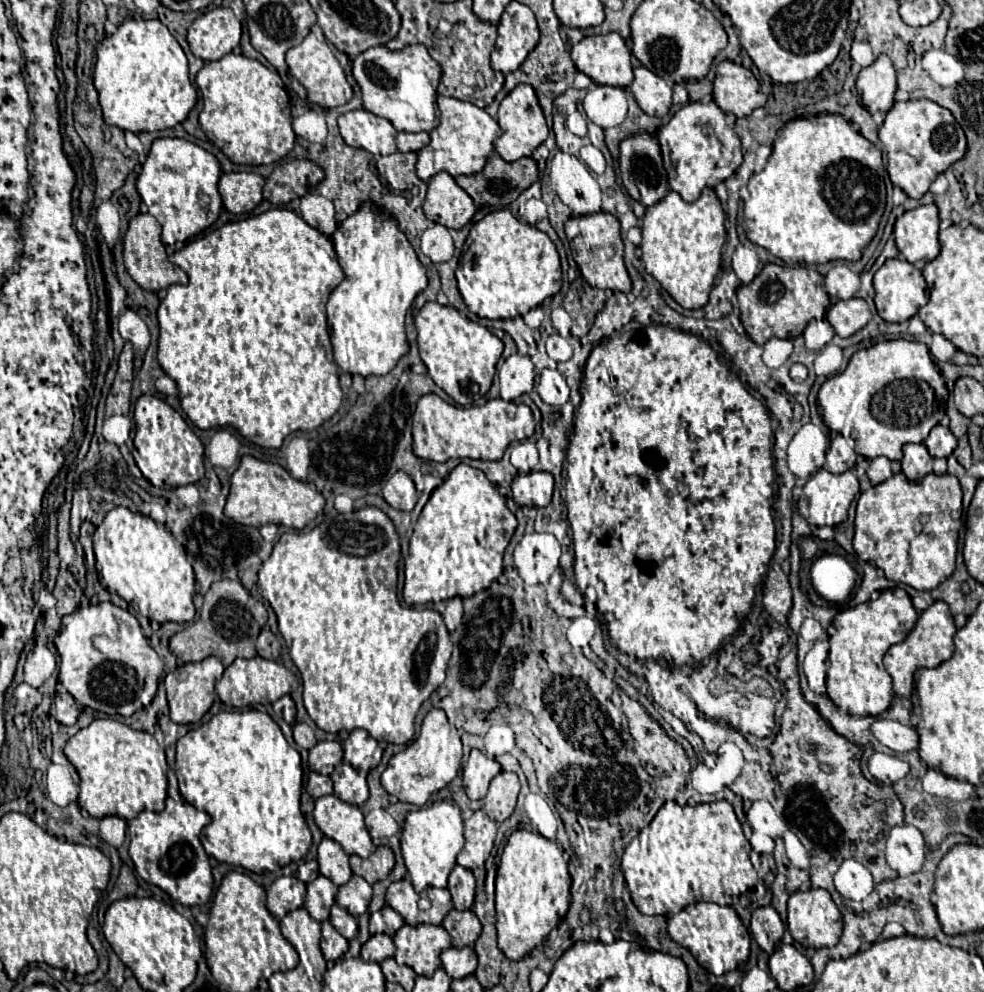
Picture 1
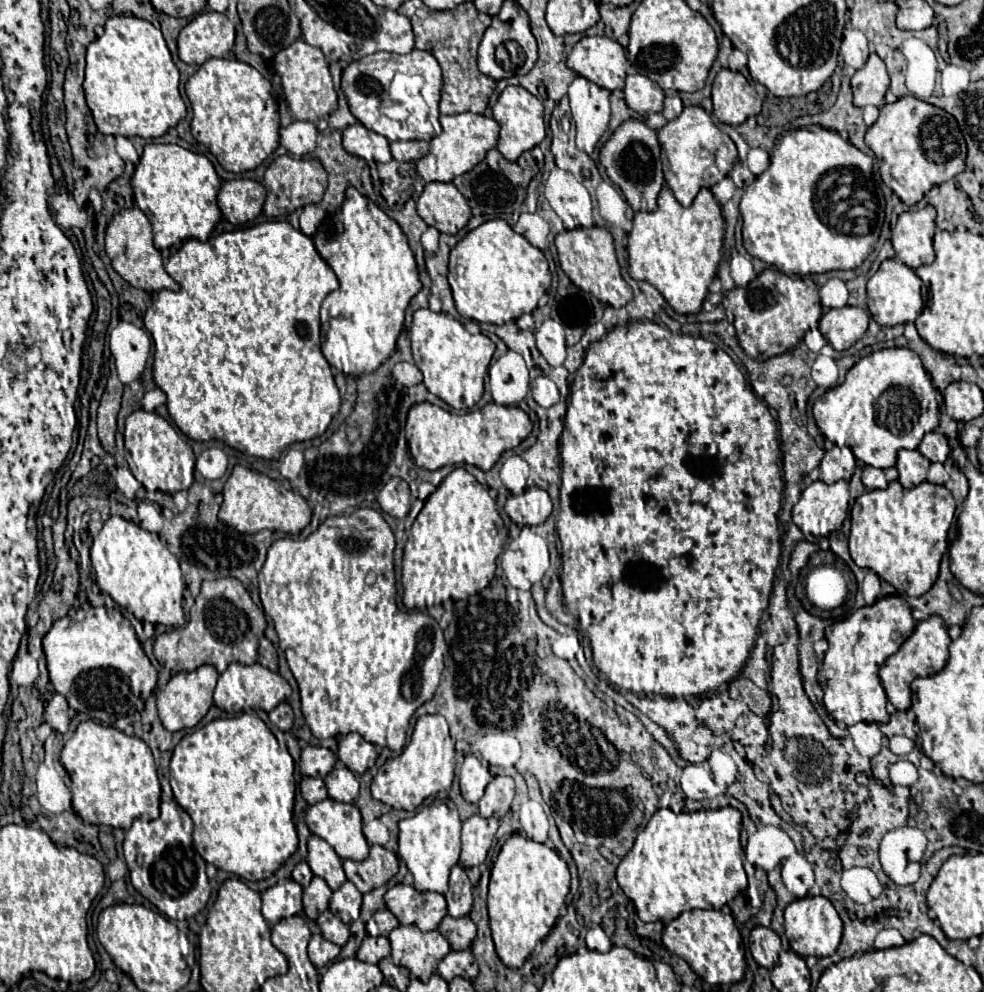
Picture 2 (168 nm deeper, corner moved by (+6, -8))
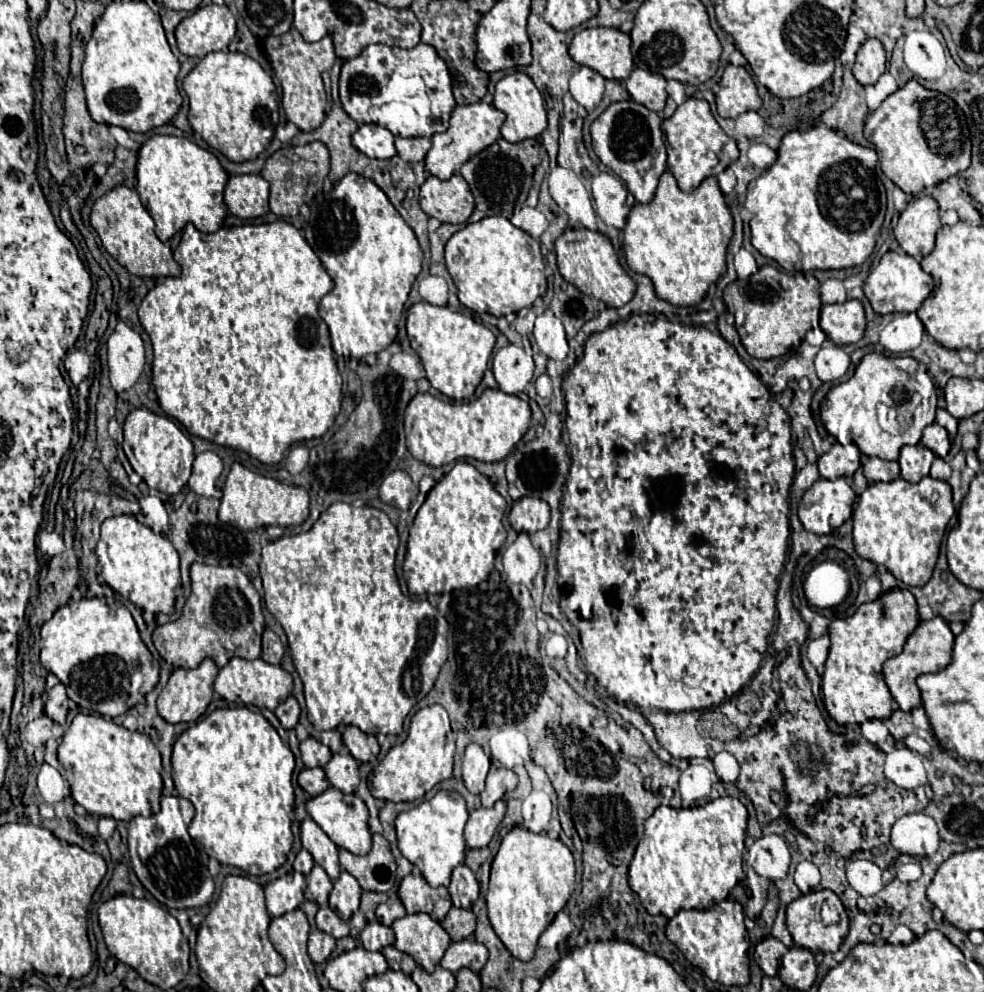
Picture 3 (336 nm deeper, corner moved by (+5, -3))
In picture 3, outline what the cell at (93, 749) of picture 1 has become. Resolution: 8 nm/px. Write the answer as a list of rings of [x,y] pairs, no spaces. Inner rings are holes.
[[[77,715],[59,743],[59,763],[65,767],[65,777],[71,783],[71,797],[93,815],[131,821],[137,815],[149,817],[159,811],[163,787],[162,760],[149,735],[129,731],[123,725],[103,719],[101,715]]]

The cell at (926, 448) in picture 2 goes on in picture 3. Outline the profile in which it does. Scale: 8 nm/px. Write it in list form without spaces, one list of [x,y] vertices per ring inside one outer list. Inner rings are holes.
[[[931,423],[929,427],[925,427],[921,443],[927,449],[931,449],[937,457],[945,457],[949,453],[949,447],[951,447],[951,439],[949,439],[947,431],[937,423]]]

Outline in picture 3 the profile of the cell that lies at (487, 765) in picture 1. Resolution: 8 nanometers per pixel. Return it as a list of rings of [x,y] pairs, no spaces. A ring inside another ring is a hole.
[[[471,743],[463,755],[463,783],[469,793],[479,795],[485,789],[485,777],[489,773],[489,757],[481,745]]]

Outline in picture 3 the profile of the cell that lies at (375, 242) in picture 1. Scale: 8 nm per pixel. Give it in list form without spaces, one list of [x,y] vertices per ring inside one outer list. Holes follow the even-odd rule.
[[[347,173],[327,195],[321,195],[311,203],[311,217],[303,229],[305,239],[335,281],[335,287],[319,303],[319,315],[329,325],[334,353],[359,361],[389,347],[397,337],[397,325],[411,285],[421,273],[423,251],[413,229],[395,211],[387,195],[371,179],[365,179],[357,173]]]

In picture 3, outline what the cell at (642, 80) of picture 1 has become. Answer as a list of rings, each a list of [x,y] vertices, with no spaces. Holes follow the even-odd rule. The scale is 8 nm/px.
[[[635,69],[629,79],[625,81],[625,87],[631,95],[633,101],[645,105],[651,111],[663,111],[667,91],[665,91],[665,77],[645,71],[645,69]]]

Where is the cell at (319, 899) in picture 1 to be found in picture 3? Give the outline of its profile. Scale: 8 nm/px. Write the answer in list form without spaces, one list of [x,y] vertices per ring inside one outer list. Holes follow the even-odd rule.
[[[315,865],[313,871],[307,875],[305,897],[307,897],[309,901],[315,901],[319,907],[325,907],[331,889],[333,889],[333,883],[331,883],[331,879],[327,877],[325,869],[319,867],[319,865]]]

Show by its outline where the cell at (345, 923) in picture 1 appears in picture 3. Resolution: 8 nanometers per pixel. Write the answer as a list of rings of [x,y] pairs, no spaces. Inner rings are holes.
[[[321,907],[317,911],[317,927],[335,939],[343,939],[349,935],[349,925],[331,907]]]

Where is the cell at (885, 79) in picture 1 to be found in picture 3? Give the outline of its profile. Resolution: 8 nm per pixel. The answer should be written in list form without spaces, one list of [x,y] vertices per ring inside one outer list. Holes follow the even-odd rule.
[[[867,39],[857,53],[853,75],[861,85],[873,85],[885,73],[885,49],[877,39]]]

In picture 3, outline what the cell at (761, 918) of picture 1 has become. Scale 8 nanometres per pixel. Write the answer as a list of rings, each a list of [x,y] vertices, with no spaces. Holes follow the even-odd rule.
[[[765,937],[763,941],[757,943],[753,959],[763,969],[765,975],[777,975],[777,969],[785,951],[787,947],[777,937]]]

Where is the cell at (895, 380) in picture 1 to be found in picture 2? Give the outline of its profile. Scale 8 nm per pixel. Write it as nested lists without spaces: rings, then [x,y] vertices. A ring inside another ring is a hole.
[[[886,348],[856,362],[840,386],[818,398],[814,418],[828,440],[840,448],[852,448],[860,462],[874,468],[892,468],[898,450],[916,450],[924,434],[936,430],[936,388],[926,376],[916,352],[908,348]]]

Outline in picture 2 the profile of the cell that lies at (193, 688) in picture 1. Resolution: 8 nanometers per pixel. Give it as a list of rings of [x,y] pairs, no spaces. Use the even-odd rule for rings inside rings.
[[[204,664],[192,672],[180,672],[180,674],[172,676],[170,682],[166,684],[166,688],[158,692],[158,702],[156,702],[164,728],[168,732],[176,732],[176,730],[196,726],[206,716],[208,708],[212,706],[212,692],[214,692],[216,680],[218,680],[218,672],[214,666],[208,666],[208,664]]]

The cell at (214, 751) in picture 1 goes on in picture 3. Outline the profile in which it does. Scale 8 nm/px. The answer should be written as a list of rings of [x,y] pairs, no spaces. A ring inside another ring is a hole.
[[[244,705],[213,711],[205,719],[191,725],[175,741],[171,765],[177,793],[195,805],[195,817],[189,825],[189,835],[205,847],[209,857],[223,865],[239,867],[249,875],[273,873],[285,863],[293,845],[291,813],[295,793],[291,775],[295,768],[295,757],[261,713],[253,713]]]

